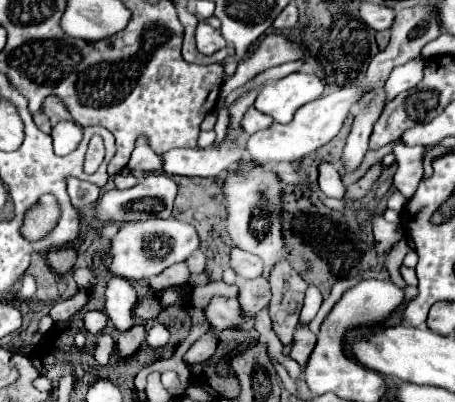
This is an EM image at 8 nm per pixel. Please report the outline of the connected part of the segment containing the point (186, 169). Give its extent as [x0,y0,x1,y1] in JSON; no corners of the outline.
[163,89,259,177]

